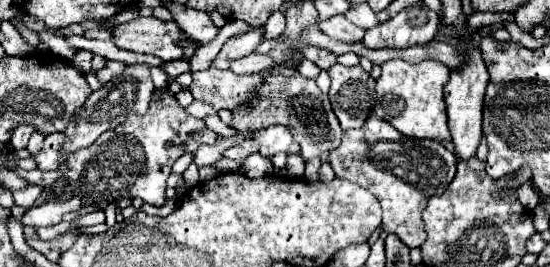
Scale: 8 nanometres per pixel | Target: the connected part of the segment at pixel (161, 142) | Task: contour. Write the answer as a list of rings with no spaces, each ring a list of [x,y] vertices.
[[[165,95],[163,99],[151,99],[151,105],[143,117],[129,117],[117,129],[103,133],[93,147],[71,153],[67,163],[59,167],[57,179],[39,179],[39,169],[17,173],[25,175],[35,185],[41,185],[51,197],[81,197],[83,207],[95,205],[105,209],[109,203],[117,203],[123,197],[139,197],[143,203],[163,207],[165,183],[171,175],[173,163],[185,153],[195,153],[195,149],[201,145],[213,145],[213,141],[217,141],[217,135],[207,129],[201,119],[187,115],[173,95]]]

